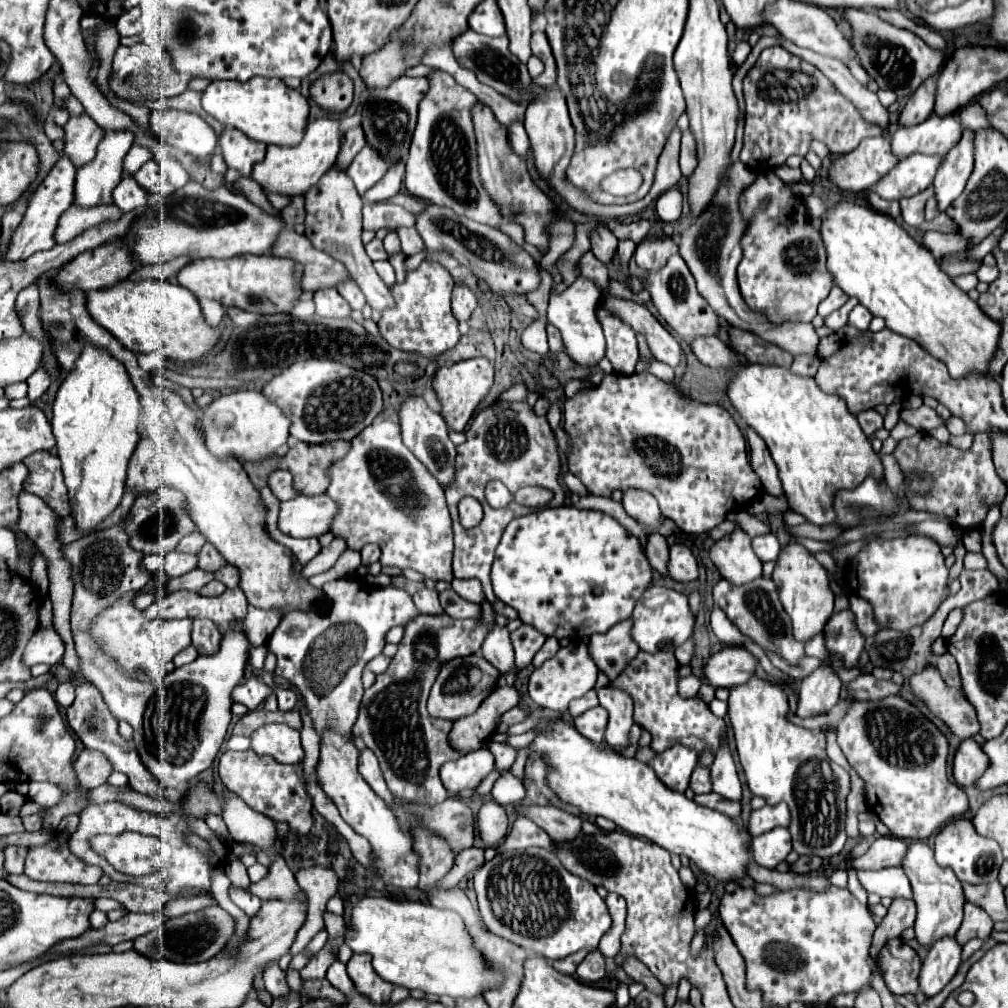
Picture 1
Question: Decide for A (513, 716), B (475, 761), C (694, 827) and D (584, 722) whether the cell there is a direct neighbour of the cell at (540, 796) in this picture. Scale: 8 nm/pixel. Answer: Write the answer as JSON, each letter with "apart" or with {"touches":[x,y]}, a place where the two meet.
{"A":"apart","B":"apart","C":{"touches":[552,790]},"D":"apart"}

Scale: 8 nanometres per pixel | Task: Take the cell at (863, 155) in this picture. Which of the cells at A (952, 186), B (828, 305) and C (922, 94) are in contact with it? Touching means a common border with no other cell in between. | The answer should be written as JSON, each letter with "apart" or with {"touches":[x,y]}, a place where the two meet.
{"A":"apart","B":"apart","C":"apart"}

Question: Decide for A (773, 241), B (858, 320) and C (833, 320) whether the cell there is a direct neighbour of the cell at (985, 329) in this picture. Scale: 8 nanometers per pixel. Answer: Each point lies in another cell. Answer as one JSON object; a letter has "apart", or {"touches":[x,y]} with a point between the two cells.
{"A":{"touches":[826,255]},"B":{"touches":[866,308]},"C":{"touches":[855,298]}}

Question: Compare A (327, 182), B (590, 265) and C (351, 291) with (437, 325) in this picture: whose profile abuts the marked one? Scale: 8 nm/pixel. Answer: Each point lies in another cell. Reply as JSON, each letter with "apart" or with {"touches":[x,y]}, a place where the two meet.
{"A":{"touches":[394,301]},"B":"apart","C":"apart"}

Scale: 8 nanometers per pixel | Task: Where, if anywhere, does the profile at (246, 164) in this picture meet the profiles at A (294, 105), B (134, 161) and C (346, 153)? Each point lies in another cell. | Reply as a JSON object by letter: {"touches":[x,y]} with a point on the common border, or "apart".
{"A":{"touches":[246,136]},"B":"apart","C":"apart"}

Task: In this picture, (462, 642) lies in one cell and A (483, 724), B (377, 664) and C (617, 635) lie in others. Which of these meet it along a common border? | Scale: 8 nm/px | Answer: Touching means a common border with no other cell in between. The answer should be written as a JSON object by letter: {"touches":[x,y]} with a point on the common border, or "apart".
{"A":{"touches":[452,743]},"B":{"touches":[386,668]},"C":"apart"}

